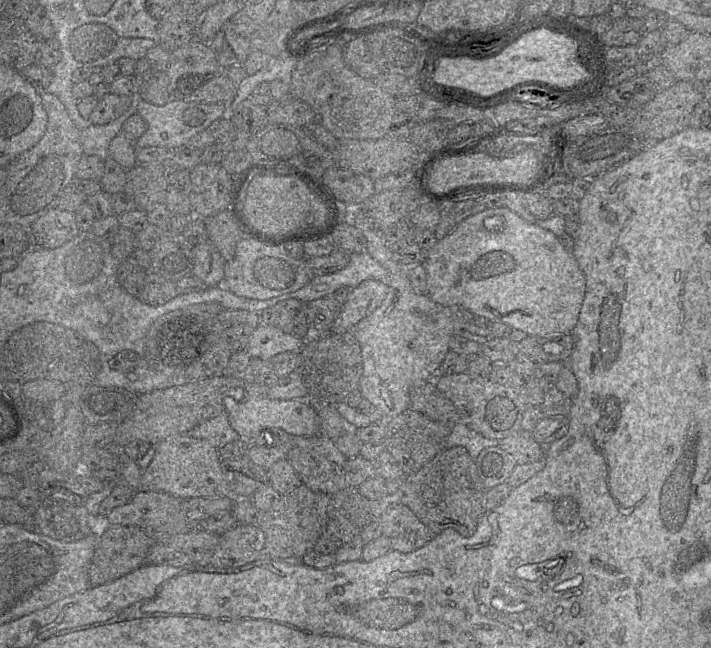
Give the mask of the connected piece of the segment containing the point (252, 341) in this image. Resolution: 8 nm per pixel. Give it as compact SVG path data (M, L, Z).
M260 324L252 333L245 351L251 358L270 360L282 352L300 353L304 345L305 342L276 327Z

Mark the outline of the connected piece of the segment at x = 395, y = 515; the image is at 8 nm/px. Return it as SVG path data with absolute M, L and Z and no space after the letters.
M389 505L379 518L381 536L387 538L390 550L409 553L432 539L429 529L406 506Z

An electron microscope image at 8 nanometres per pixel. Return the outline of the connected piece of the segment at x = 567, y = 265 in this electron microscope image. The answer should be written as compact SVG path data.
M507 208L488 209L462 221L449 235L439 239L435 246L426 251L424 267L427 275L427 294L432 301L449 308L462 307L489 321L496 321L508 326L510 329L523 331L527 336L571 334L577 324L585 296L585 277L572 252L568 251L560 239L552 232L527 222Z

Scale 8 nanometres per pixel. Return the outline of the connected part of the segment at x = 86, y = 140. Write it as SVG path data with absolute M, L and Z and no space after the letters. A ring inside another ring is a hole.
M129 108L115 120L101 125L90 123L81 129L81 146L83 154L96 155L103 160L108 158L108 148L111 140L121 132L123 123L134 114L134 108Z

